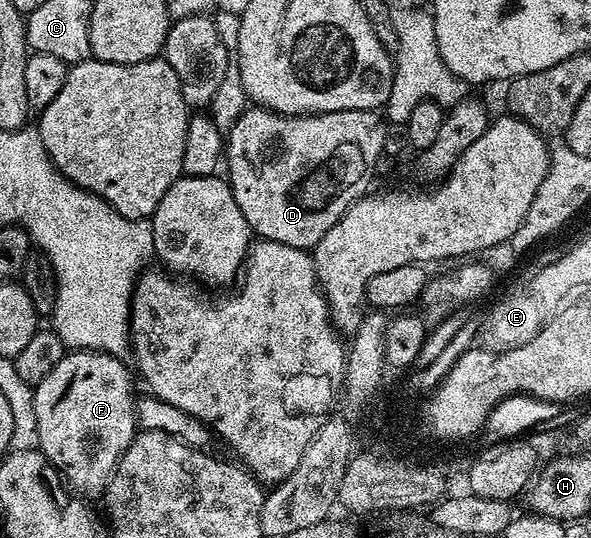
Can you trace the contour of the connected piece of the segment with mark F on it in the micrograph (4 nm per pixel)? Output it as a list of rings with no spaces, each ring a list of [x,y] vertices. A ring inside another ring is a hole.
[[[73,349],[32,388],[36,446],[48,463],[61,472],[64,482],[89,501],[104,496],[121,454],[139,430],[133,379],[121,362],[106,351]]]

